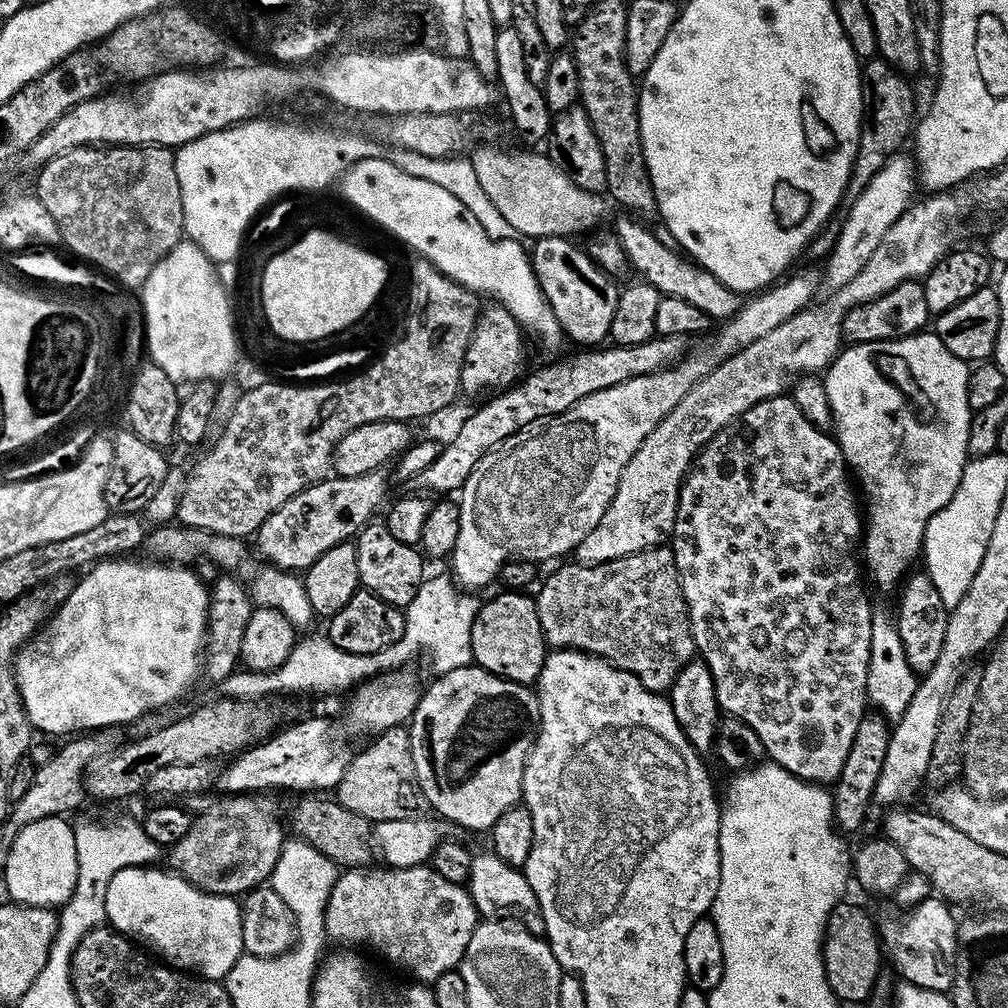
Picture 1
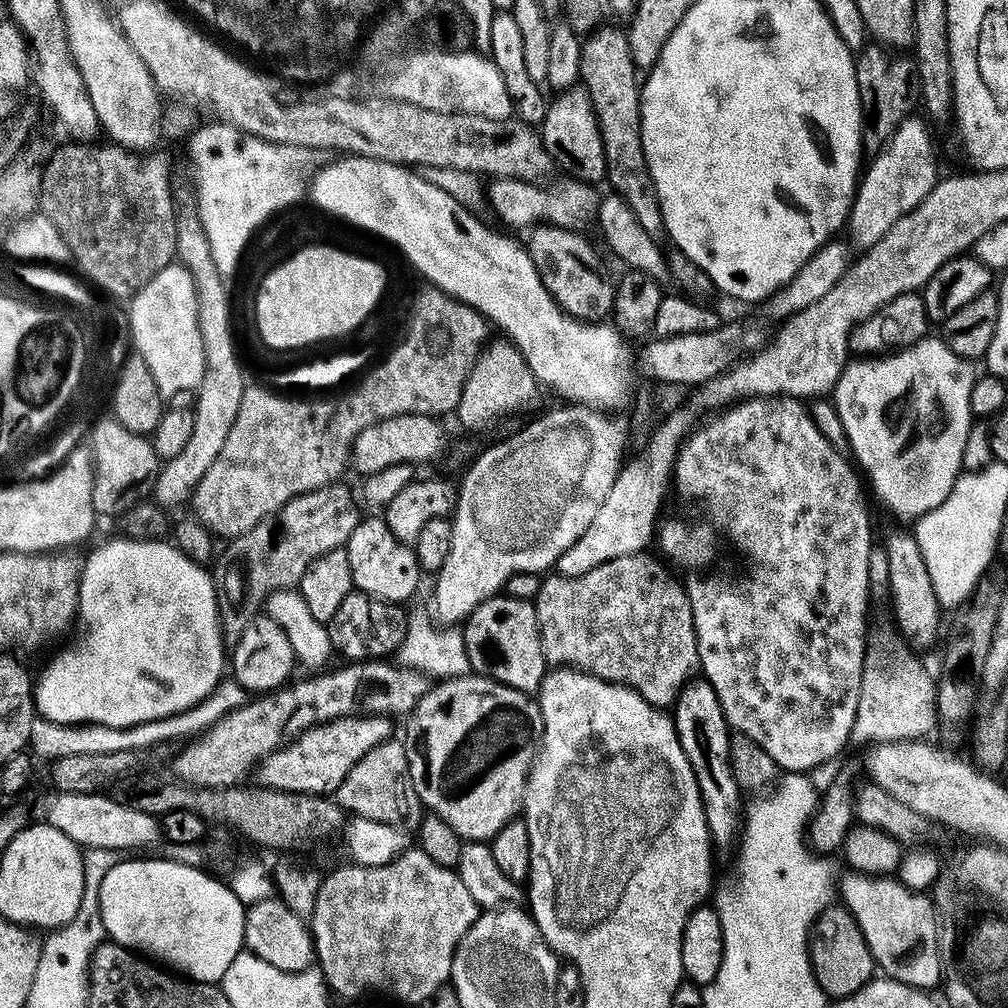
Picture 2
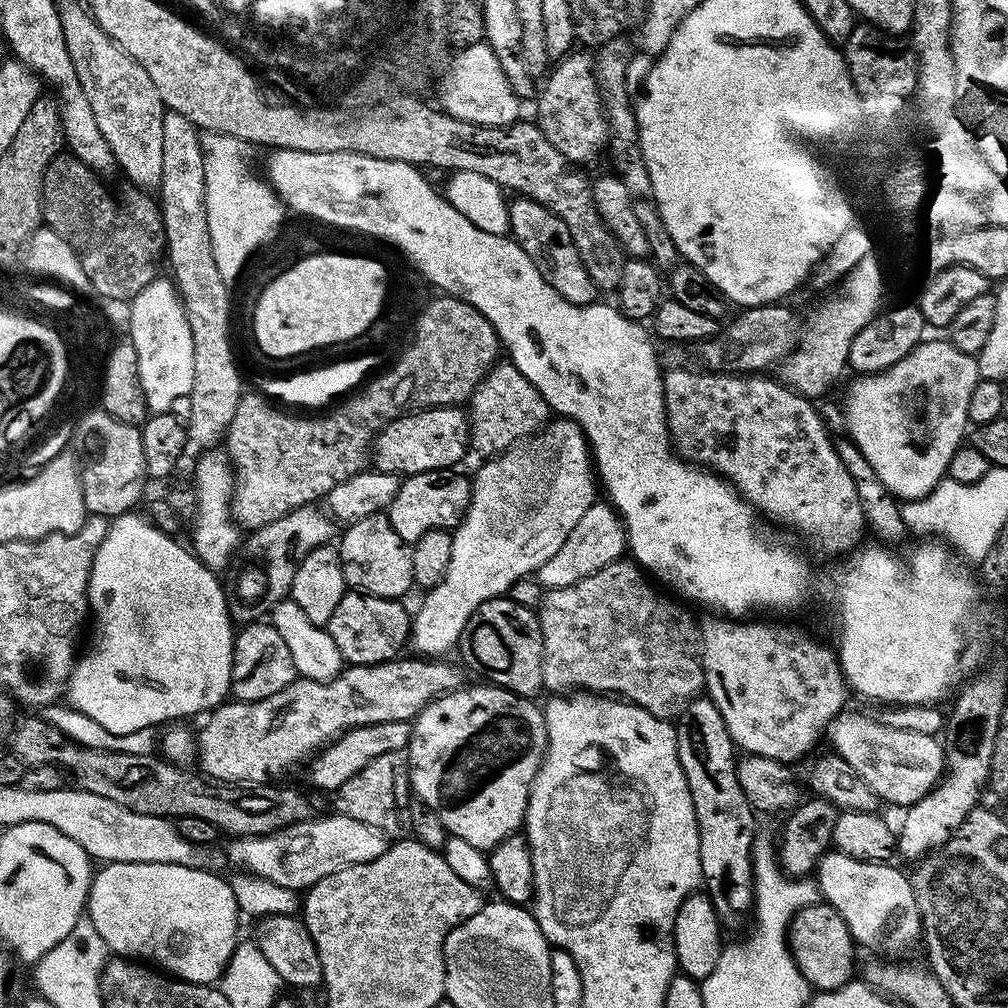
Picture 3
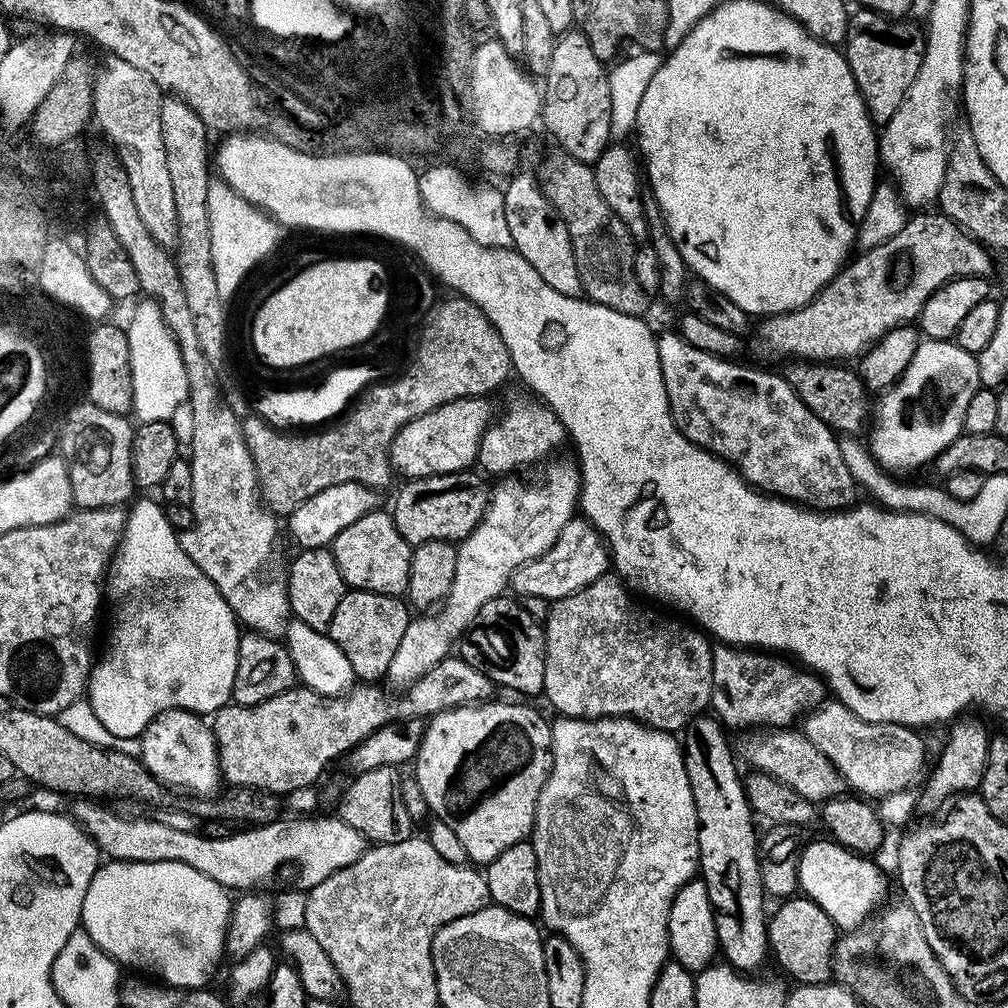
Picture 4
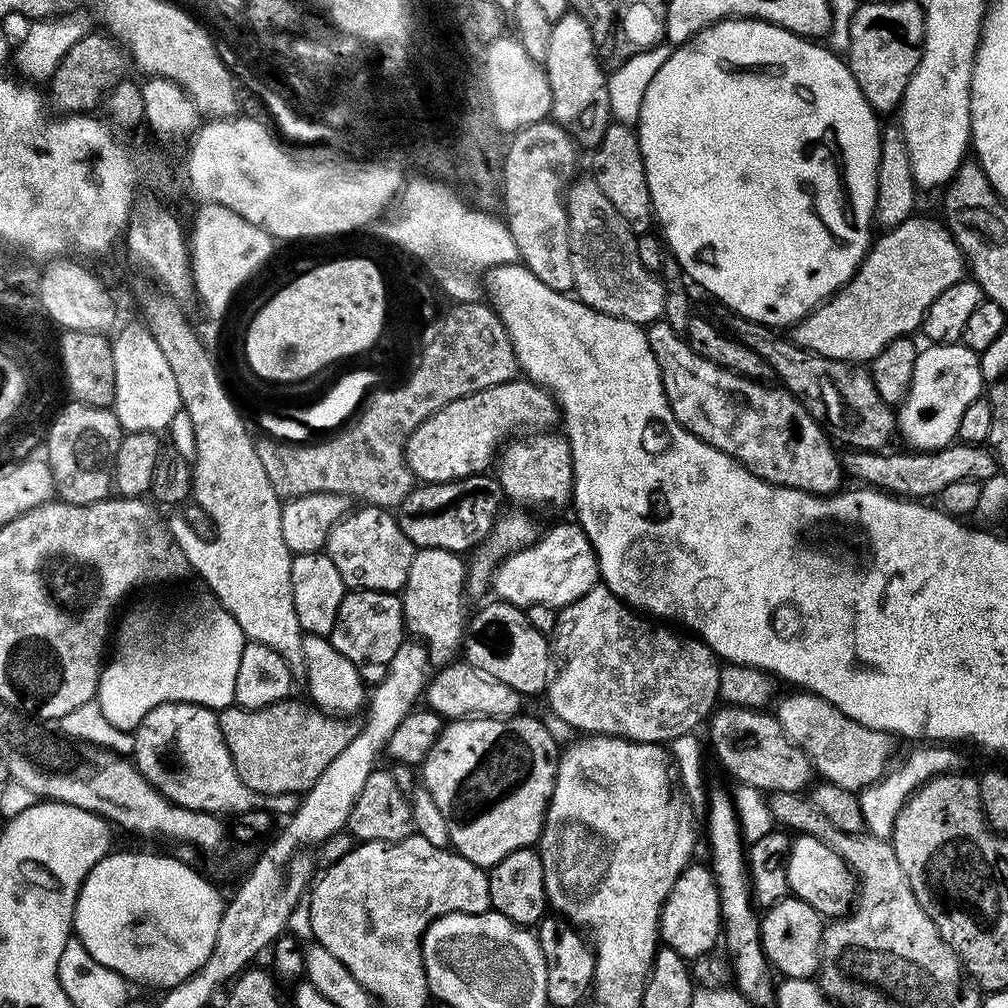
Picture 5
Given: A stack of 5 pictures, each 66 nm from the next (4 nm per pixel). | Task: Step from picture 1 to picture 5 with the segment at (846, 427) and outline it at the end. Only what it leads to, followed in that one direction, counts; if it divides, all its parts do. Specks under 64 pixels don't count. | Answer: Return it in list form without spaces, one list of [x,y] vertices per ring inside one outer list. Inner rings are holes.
[[[964,343],[958,344],[928,344],[917,355],[914,362],[914,378],[908,387],[908,393],[903,404],[898,408],[898,432],[909,449],[921,452],[934,452],[944,448],[957,439],[958,422],[962,422],[962,414],[970,402],[981,399],[982,381],[980,379],[980,358],[977,353],[970,351]]]

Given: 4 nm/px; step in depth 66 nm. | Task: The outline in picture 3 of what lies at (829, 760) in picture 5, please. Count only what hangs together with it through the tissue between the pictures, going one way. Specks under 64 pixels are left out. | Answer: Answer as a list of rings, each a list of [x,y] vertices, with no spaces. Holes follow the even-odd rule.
[[[845,710],[836,716],[835,720],[828,725],[826,729],[827,739],[833,746],[831,748],[838,756],[850,765],[851,769],[872,790],[874,790],[877,799],[909,808],[920,801],[927,792],[932,791],[939,783],[940,777],[945,772],[944,767],[944,748],[943,743],[935,736],[920,734],[920,732],[906,729],[892,728],[884,725],[880,720],[867,720],[866,717]]]

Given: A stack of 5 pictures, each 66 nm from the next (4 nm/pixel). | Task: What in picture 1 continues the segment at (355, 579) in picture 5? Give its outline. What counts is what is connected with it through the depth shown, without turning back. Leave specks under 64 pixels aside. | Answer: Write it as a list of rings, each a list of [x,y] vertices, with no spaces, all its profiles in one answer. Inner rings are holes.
[[[369,522],[360,529],[354,543],[358,550],[358,574],[365,592],[373,592],[382,602],[390,602],[395,608],[404,610],[413,601],[419,584],[426,577],[424,571],[425,557],[419,547],[398,542],[390,534],[387,523]]]

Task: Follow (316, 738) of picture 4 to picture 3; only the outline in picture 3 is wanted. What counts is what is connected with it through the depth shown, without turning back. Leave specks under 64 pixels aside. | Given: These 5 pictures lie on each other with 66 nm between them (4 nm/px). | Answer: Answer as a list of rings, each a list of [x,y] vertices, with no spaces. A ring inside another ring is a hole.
[[[397,658],[395,660],[387,660],[381,664],[350,664],[340,669],[340,673],[332,680],[306,680],[298,678],[294,682],[290,682],[290,686],[286,686],[286,690],[278,690],[278,694],[270,694],[270,698],[262,698],[258,702],[246,702],[235,698],[229,699],[227,702],[220,704],[217,708],[213,708],[207,713],[204,729],[198,732],[198,763],[200,762],[203,775],[211,778],[213,781],[221,784],[234,784],[237,786],[251,786],[253,784],[262,784],[271,781],[272,776],[280,776],[283,772],[291,770],[295,764],[311,761],[312,757],[320,751],[321,748],[328,747],[333,744],[340,736],[346,735],[350,730],[354,730],[358,726],[370,726],[378,722],[402,722],[413,721],[422,709],[430,702],[434,702],[440,696],[444,696],[447,692],[456,692],[459,688],[465,687],[465,673],[459,667],[455,668],[452,664],[447,664],[444,658],[415,658],[416,660],[404,660],[405,658]]]

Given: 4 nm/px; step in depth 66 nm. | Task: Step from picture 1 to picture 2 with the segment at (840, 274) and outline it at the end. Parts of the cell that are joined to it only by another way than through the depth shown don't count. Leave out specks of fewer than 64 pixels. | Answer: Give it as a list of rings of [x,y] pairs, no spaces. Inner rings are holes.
[[[909,118],[894,130],[894,134],[884,143],[884,147],[871,157],[872,165],[863,169],[858,180],[856,199],[852,202],[847,231],[852,231],[851,243],[857,249],[867,250],[910,210],[914,210],[930,194],[936,185],[936,152],[932,149],[929,125],[923,119]]]

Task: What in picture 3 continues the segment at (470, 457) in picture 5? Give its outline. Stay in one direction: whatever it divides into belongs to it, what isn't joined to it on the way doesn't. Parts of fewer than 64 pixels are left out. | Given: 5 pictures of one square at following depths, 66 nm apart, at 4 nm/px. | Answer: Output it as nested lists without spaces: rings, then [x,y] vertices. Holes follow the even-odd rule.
[[[441,406],[408,412],[380,429],[372,441],[370,460],[375,471],[394,472],[403,478],[439,468],[456,468],[459,460],[469,452],[465,409],[460,406]]]

